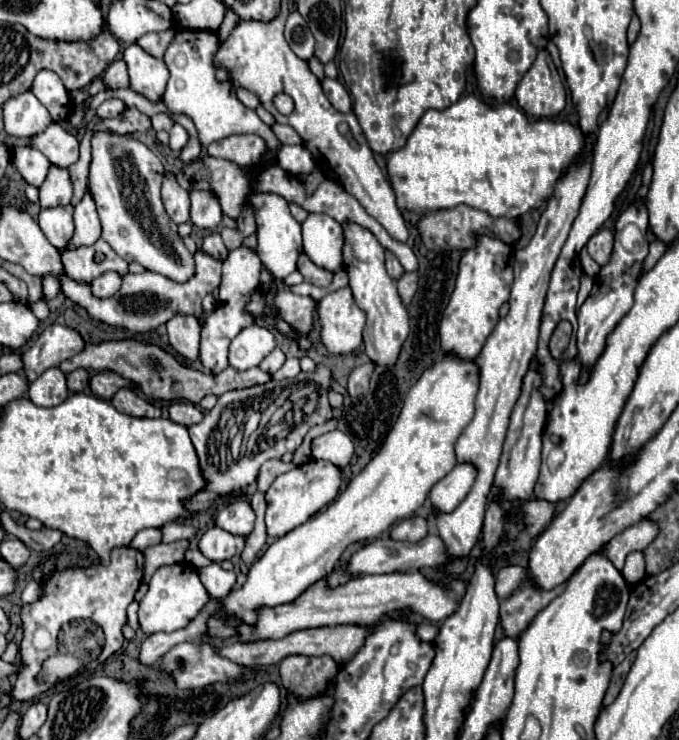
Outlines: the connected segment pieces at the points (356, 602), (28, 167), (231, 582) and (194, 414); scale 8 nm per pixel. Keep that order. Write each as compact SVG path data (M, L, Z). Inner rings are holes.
M420 571L410 573L386 573L386 575L366 575L360 579L352 579L346 585L336 589L326 587L326 581L320 579L312 587L308 587L296 601L288 605L280 605L274 609L260 609L260 619L254 627L240 625L240 639L256 641L256 639L280 639L292 631L324 627L324 625L374 625L386 615L402 609L412 609L430 621L444 621L454 613L458 601L462 599L466 583L460 579L450 581L446 587L428 581Z
M26 145L24 147L14 147L12 163L18 167L24 181L34 185L34 187L40 187L46 181L46 175L52 167L52 163L40 151L30 149Z
M210 563L202 569L198 569L198 575L200 575L200 581L206 587L210 599L216 599L216 601L224 599L236 585L234 571L224 571L218 563Z
M176 401L168 407L168 413L170 413L170 419L174 423L180 423L184 427L190 427L194 423L200 423L204 413L200 413L192 403L186 403L186 401Z

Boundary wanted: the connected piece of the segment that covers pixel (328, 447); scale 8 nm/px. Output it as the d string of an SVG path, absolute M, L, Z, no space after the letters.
M340 429L324 433L312 441L312 457L330 461L340 469L350 465L352 455L354 455L354 445L350 437Z

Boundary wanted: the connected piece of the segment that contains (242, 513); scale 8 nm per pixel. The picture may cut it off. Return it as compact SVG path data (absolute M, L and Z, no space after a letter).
M240 499L224 507L216 515L216 527L222 527L224 531L230 531L232 535L242 535L242 537L250 535L250 531L254 529L254 511L250 503Z

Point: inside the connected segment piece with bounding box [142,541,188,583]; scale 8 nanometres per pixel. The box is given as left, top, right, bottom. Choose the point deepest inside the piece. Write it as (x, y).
(164, 553)

